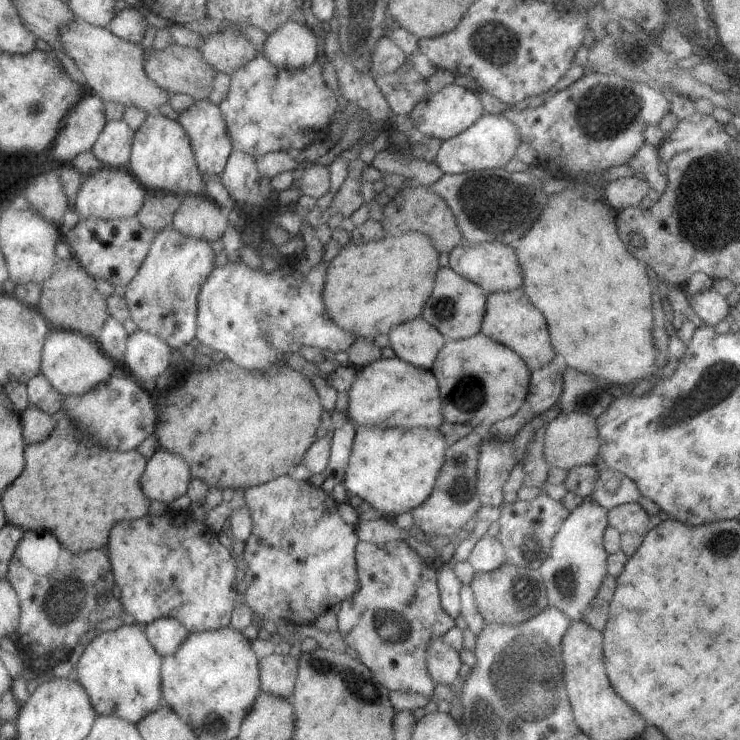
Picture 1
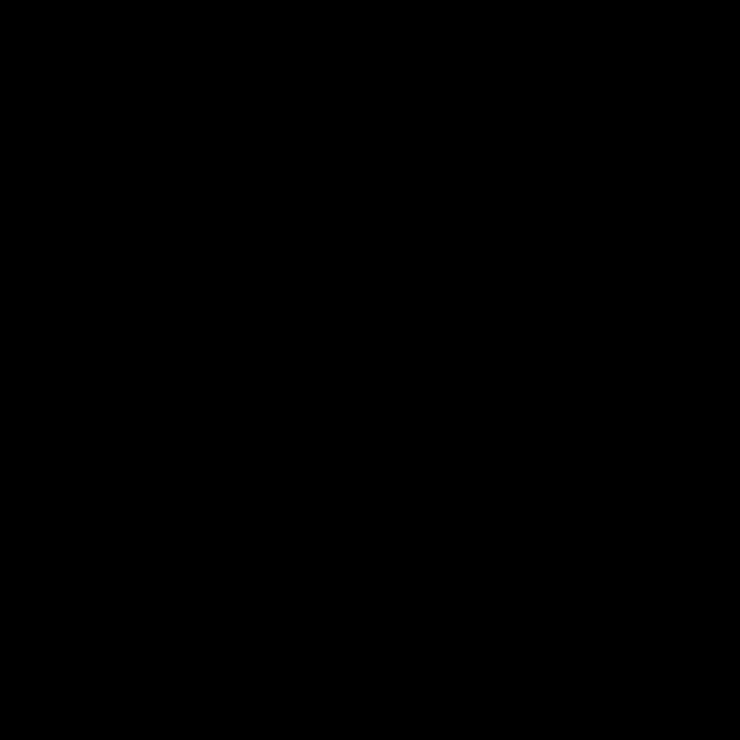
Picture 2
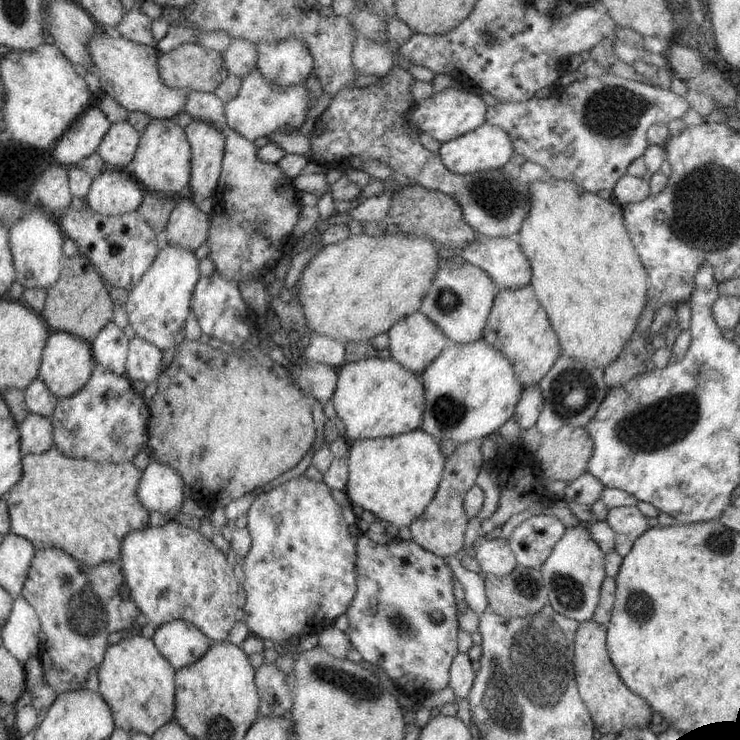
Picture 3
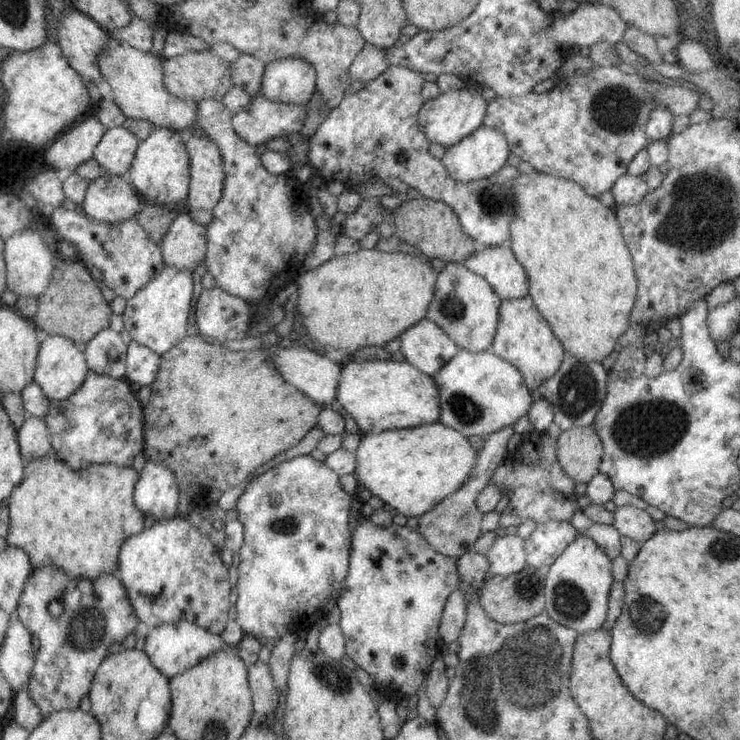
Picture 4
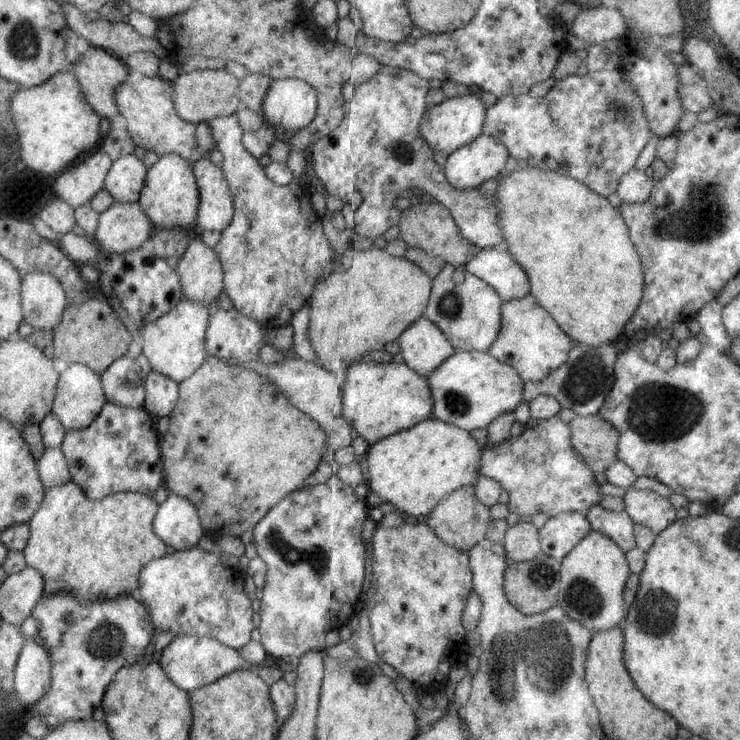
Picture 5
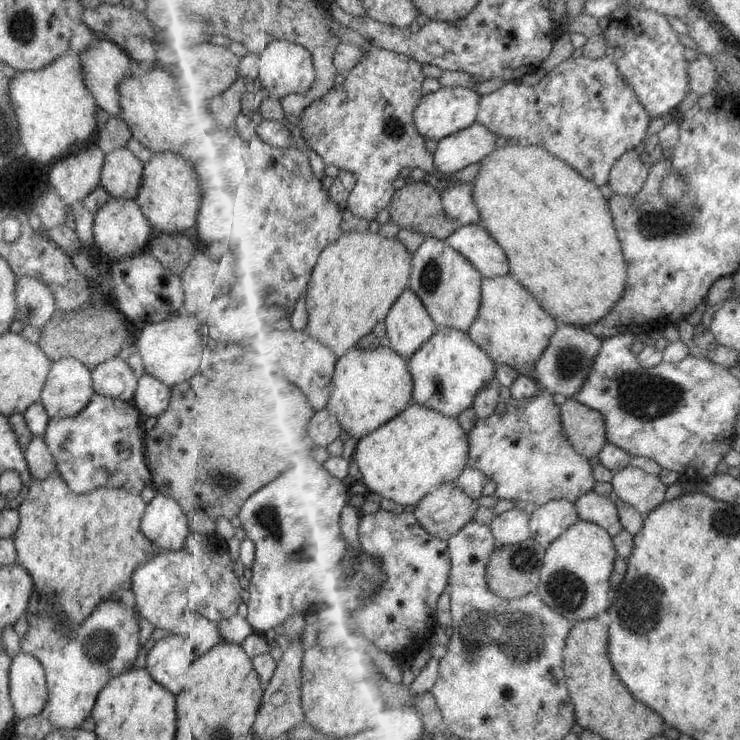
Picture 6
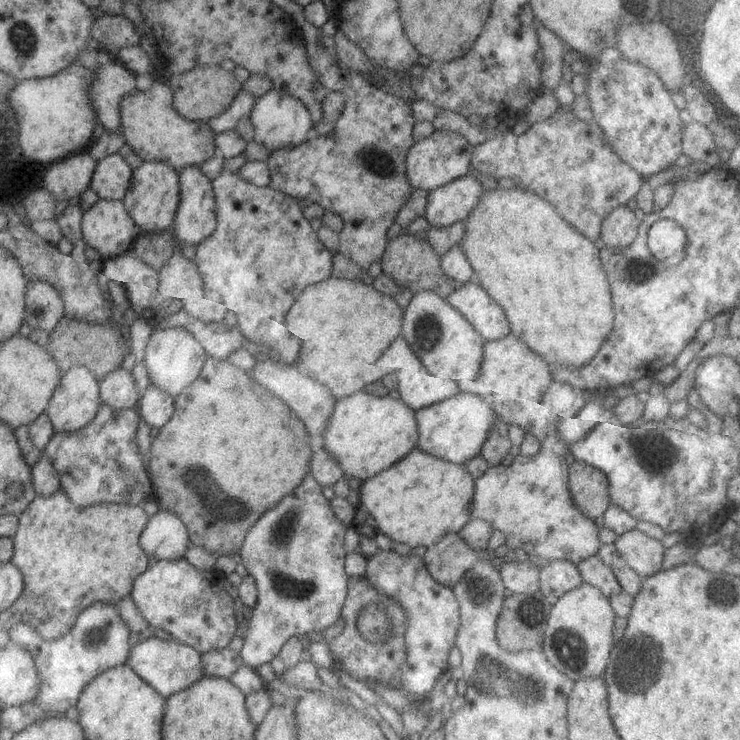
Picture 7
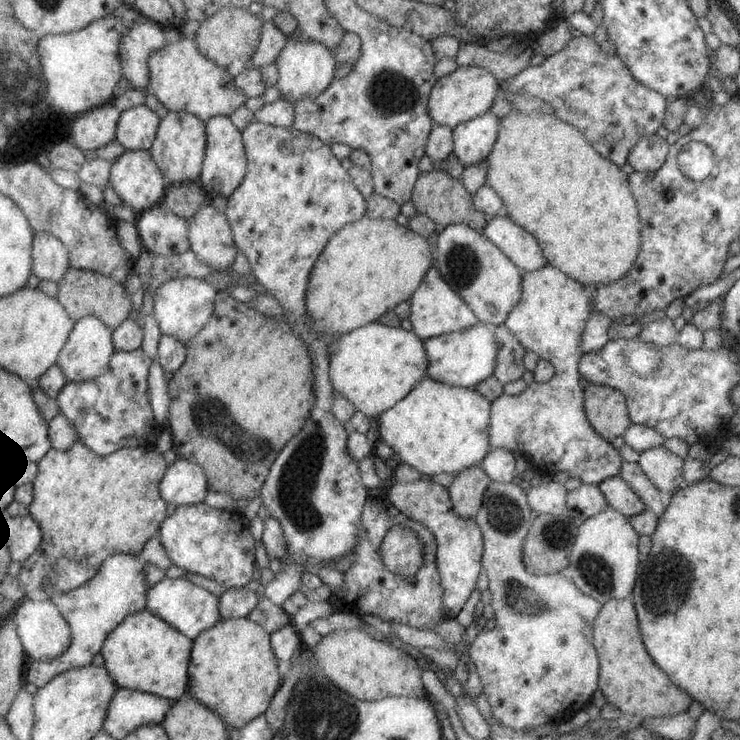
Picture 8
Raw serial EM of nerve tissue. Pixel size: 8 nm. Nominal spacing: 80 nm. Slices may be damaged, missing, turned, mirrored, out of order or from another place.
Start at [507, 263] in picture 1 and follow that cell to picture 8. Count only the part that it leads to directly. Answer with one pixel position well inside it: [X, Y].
[519, 245]

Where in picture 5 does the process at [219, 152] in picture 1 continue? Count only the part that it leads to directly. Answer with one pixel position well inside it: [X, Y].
[215, 209]

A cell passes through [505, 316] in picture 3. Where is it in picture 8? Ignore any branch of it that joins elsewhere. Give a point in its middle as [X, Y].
[547, 423]

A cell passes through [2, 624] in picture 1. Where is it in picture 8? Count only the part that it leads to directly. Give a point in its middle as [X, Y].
[43, 632]

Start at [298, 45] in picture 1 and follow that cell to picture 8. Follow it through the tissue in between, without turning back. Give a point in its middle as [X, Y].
[304, 68]

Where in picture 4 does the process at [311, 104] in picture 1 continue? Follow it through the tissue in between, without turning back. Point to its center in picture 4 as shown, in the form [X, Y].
[262, 119]

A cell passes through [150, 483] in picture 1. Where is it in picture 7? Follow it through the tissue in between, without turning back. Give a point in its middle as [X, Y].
[164, 538]

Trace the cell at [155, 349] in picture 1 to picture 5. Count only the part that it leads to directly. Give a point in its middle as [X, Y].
[161, 393]

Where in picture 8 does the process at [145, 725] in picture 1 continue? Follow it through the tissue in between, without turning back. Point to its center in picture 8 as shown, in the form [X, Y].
[196, 733]

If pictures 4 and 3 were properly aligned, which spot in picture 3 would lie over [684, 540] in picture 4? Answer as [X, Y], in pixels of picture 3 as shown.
[679, 535]

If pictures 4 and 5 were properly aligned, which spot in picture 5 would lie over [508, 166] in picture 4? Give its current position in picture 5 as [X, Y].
[507, 169]

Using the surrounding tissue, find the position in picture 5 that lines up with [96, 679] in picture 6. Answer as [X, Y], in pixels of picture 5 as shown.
[106, 672]

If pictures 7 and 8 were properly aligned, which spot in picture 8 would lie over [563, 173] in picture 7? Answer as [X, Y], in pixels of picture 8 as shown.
[587, 99]

